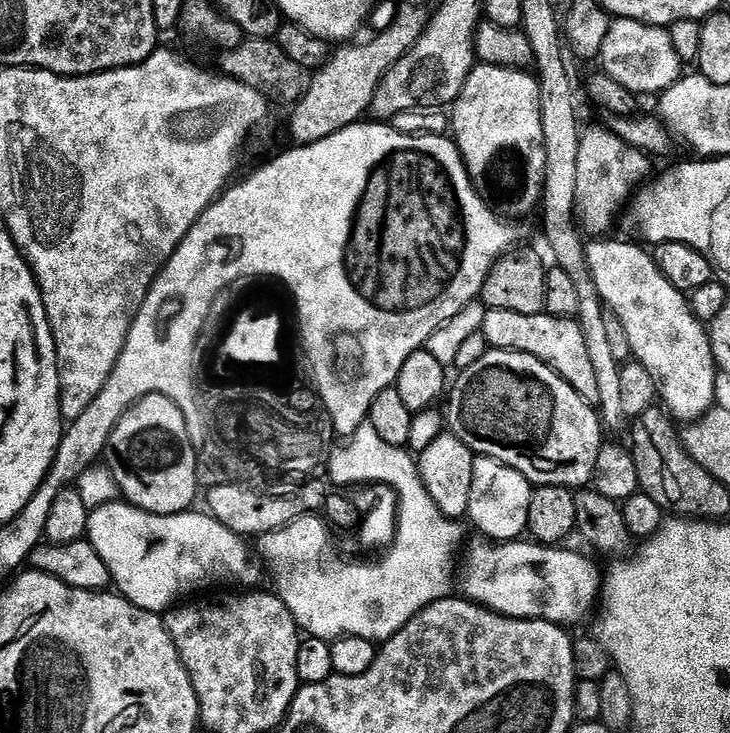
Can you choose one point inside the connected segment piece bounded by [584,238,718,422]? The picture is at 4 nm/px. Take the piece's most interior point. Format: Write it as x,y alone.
665,337

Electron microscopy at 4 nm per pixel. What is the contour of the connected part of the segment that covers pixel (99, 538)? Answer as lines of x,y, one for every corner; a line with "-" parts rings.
127,502
104,504
101,508
93,508
88,514
88,530
86,538
98,550
98,558
106,562
106,570
110,570
115,591
147,612
157,614
183,601
191,592
200,592
203,588
212,588
215,584
224,584
233,580
240,586
252,586
260,576
260,568
248,549
249,541
243,536
234,534
222,522
218,522
207,511
189,510
173,516
159,516
134,507

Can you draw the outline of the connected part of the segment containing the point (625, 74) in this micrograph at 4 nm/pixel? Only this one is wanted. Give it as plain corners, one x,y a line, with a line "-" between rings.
613,19
598,60
604,63
603,71
610,78
635,94
661,94
682,76
682,61
674,54
671,31
664,26
640,24
636,20

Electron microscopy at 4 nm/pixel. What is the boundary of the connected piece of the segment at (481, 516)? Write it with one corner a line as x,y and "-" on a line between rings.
476,456
474,482
470,482
470,506
467,519
477,528
481,537
493,542
519,540
528,532
530,498
534,485
518,470
489,456

